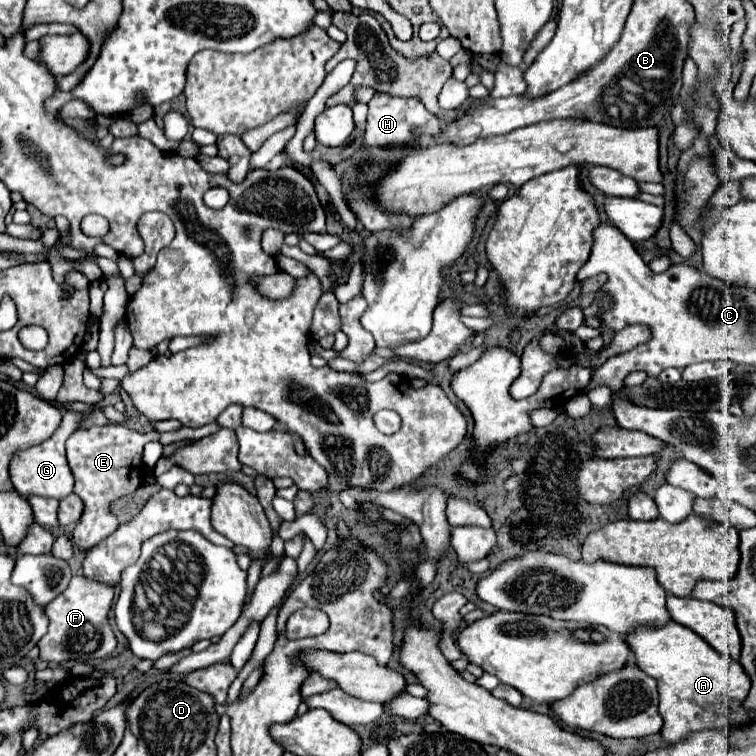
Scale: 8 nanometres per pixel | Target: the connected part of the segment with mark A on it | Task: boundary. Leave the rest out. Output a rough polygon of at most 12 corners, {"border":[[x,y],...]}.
{"border":[[689,627],[623,639],[657,681],[661,735],[753,719],[741,663]]}

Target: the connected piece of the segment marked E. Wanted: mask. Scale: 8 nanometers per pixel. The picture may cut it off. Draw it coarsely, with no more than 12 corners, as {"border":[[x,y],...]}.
{"border":[[217,423],[171,433],[123,425],[67,439],[85,503],[73,543],[87,553],[119,527],[109,505],[143,485],[145,443],[199,441]]}

